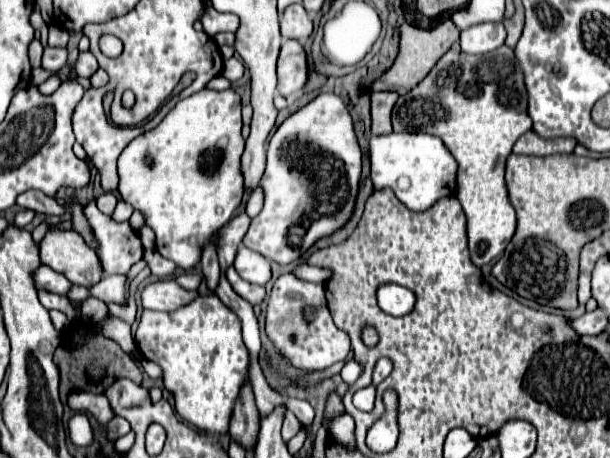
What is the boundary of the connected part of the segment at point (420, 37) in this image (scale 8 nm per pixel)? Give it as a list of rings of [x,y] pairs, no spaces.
[[[442,21],[440,25],[432,27],[432,29],[418,29],[410,23],[402,23],[400,25],[400,49],[398,49],[398,59],[394,59],[390,71],[382,73],[382,79],[376,79],[370,89],[372,91],[396,91],[400,95],[408,93],[410,89],[414,89],[414,85],[418,85],[426,73],[434,67],[434,63],[450,49],[450,45],[454,41],[460,39],[460,31],[454,27],[452,21]]]

